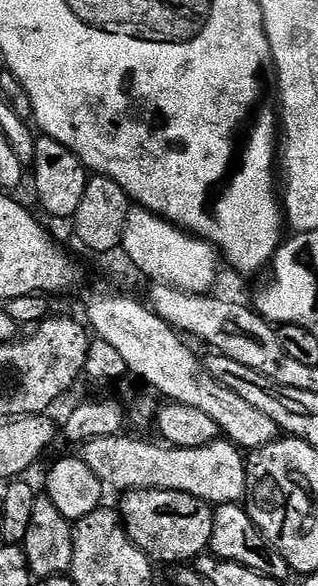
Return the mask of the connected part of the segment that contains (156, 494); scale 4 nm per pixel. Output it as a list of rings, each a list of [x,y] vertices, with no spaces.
[[[128,489],[121,494],[121,497],[122,526],[128,531],[136,547],[140,547],[140,551],[144,551],[151,562],[163,561],[166,567],[173,567],[179,563],[193,562],[195,557],[201,557],[209,550],[214,522],[214,509],[209,501],[202,501],[196,495],[188,495],[184,491],[167,489]]]

